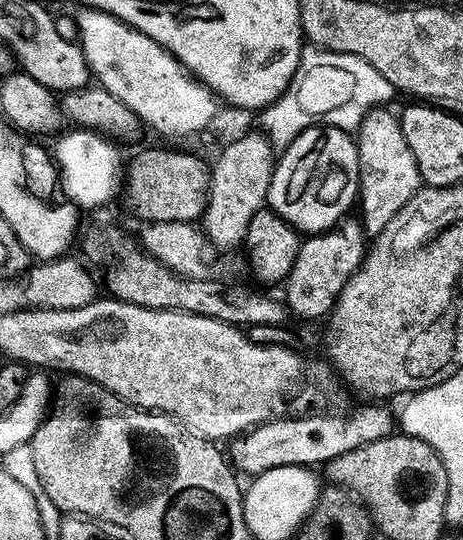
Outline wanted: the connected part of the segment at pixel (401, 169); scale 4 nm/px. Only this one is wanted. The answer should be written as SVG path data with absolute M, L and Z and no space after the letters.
M386 106L377 107L367 112L357 132L359 148L359 209L364 232L374 237L381 233L393 221L393 217L419 192L421 180L413 149L405 141L405 133L399 124L400 116L395 115Z

